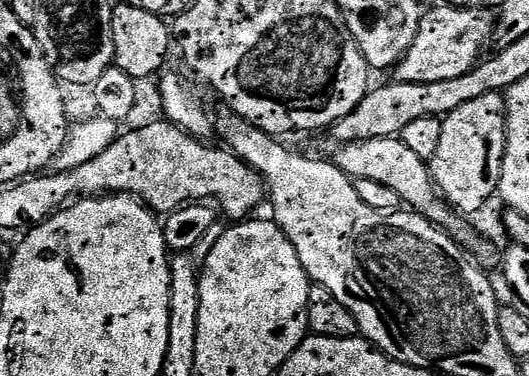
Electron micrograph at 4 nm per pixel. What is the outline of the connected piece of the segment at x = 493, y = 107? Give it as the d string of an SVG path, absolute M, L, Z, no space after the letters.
M499 92L487 93L468 104L463 104L445 115L441 127L439 147L436 148L436 155L429 160L427 169L434 185L450 207L462 215L472 216L488 205L488 199L492 194L494 197L500 183L502 156L506 144L504 95Z

